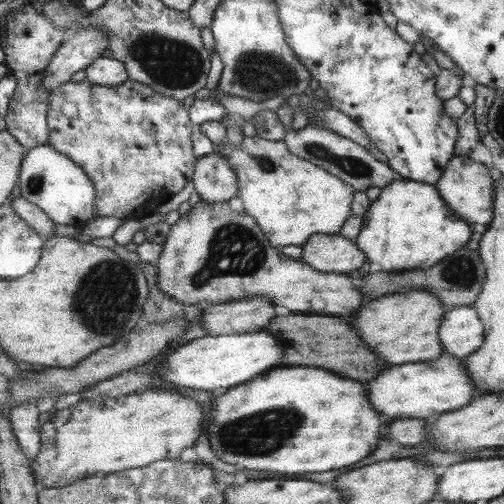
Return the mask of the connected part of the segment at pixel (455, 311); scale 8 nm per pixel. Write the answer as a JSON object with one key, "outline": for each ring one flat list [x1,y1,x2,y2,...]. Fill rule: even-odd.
{"outline":[[458,306,445,311,438,334,445,354,465,359,482,346,483,323,473,306]]}

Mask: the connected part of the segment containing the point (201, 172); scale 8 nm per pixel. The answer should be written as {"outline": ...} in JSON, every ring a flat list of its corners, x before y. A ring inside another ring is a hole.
{"outline":[[217,150,211,151,209,154,198,158,194,164,194,174,192,177,193,190,201,201,211,203,223,203,237,196,238,193,238,179,235,178,235,172,231,169,227,158,221,157]]}

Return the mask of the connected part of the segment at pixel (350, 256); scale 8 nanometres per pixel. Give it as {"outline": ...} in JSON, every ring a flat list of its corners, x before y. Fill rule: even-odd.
{"outline":[[315,233,315,238,307,238,300,247,300,260,324,273,348,275,367,261,363,250,343,236]]}

